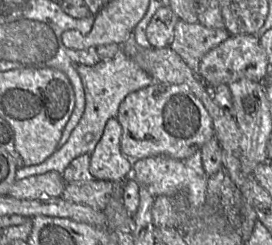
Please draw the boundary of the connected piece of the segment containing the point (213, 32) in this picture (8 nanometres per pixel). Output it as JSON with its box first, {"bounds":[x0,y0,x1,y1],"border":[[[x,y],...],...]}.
{"bounds":[169,21,231,73],"border":[[[178,21],[169,48],[178,54],[195,73],[202,57],[231,34],[225,29],[211,29],[200,23]]]}

